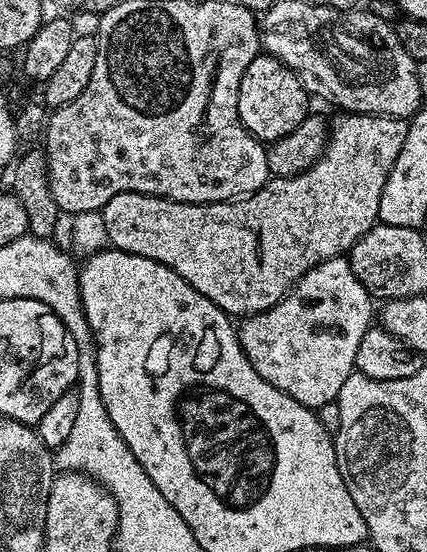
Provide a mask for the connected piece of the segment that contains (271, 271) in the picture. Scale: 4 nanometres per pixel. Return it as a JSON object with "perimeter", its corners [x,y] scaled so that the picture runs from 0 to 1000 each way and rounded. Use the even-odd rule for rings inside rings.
{"perimeter":[[[794,205],[785,217],[780,214],[773,217],[766,268],[735,299],[686,321],[637,321],[628,324],[621,337],[602,342],[593,351],[574,353],[564,361],[543,361],[539,368],[417,368],[403,361],[370,361],[365,353],[333,353],[319,346],[274,350],[274,357],[265,357],[265,364],[248,368],[237,384],[246,400],[253,442],[267,453],[349,466],[358,473],[405,487],[433,509],[443,509],[443,516],[452,516],[452,524],[461,524],[461,531],[489,538],[489,545],[499,545],[499,553],[515,556],[529,571],[543,574],[609,571],[621,560],[656,549],[674,527],[691,518],[691,511],[714,495],[724,495],[724,487],[733,487],[763,469],[810,464],[820,457],[822,446],[869,411],[878,409],[888,395],[892,342],[902,342],[902,328],[911,328],[911,313],[920,306],[920,292],[930,292],[930,277],[939,277],[939,263],[948,263],[956,228],[956,217],[923,216],[909,208]]]}

